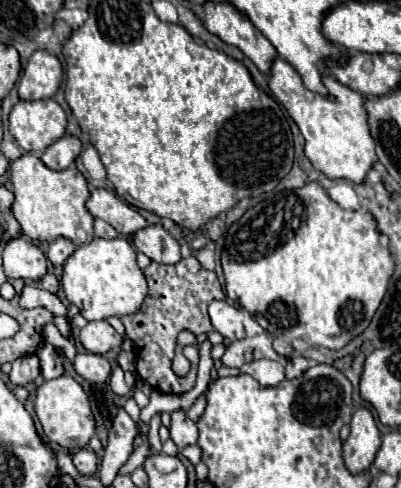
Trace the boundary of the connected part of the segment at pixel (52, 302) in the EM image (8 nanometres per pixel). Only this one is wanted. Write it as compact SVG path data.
M24 287L24 291L20 293L20 305L26 309L46 307L54 315L66 315L66 307L62 305L62 301L54 293L38 287Z

